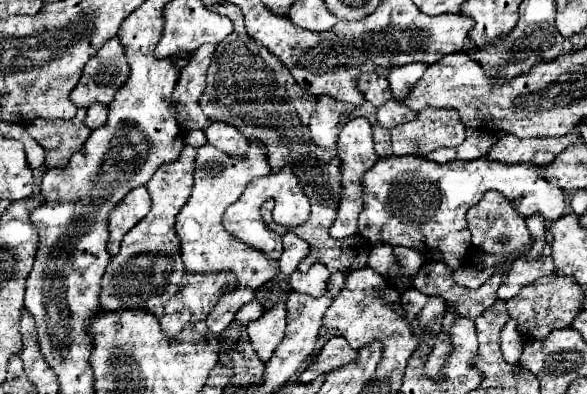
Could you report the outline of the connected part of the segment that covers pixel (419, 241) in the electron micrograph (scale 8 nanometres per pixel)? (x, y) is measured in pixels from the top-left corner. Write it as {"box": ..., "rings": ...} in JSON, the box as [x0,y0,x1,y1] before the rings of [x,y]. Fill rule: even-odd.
{"box":[358,155,566,269],"rings":[[[392,155],[378,159],[376,165],[364,173],[362,183],[364,209],[358,219],[362,237],[370,243],[416,247],[428,259],[432,259],[432,251],[426,249],[440,249],[442,261],[452,269],[462,265],[470,249],[470,231],[464,219],[466,211],[480,201],[486,189],[500,191],[522,217],[540,213],[548,221],[556,221],[564,215],[566,207],[564,191],[546,183],[536,165],[504,165],[500,161],[488,161],[486,157],[436,163],[414,155]]]}

